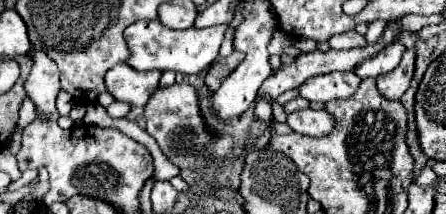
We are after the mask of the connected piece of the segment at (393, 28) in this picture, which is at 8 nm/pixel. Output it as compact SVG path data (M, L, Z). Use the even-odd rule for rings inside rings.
M395 18L395 20L389 20L387 22L387 27L385 28L385 32L383 32L383 36L381 36L381 40L377 42L377 44L371 44L371 46L365 46L365 48L351 48L351 50L327 50L327 52L321 52L321 50L315 50L315 52L309 52L309 54L301 54L301 56L297 56L297 60L293 62L293 64L289 64L289 66L283 66L283 68L279 68L277 72L273 72L265 82L263 82L263 86L261 86L261 92L263 94L267 94L267 96L271 96L271 98L277 98L279 94L283 94L283 92L287 92L287 90L295 90L295 88L299 88L303 82L307 82L309 78L313 78L313 76L319 76L319 74L329 74L329 72L337 72L337 70L355 70L355 66L359 66L361 62L365 62L367 58L373 58L375 54L379 54L385 46L389 46L391 42L395 42L399 38L399 20Z

